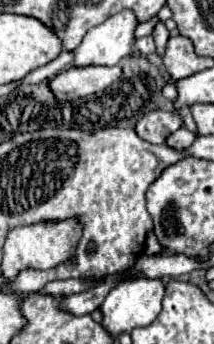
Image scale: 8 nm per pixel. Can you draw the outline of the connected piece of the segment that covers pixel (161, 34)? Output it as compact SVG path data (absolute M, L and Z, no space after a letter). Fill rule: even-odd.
M158 23L154 29L154 37L156 37L156 47L158 47L158 55L164 53L164 45L168 41L168 29L164 27L164 23Z

